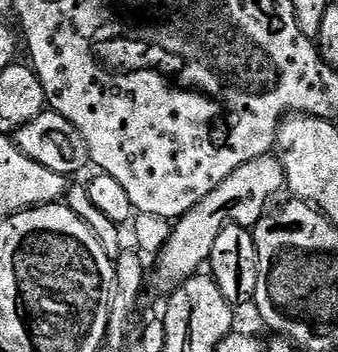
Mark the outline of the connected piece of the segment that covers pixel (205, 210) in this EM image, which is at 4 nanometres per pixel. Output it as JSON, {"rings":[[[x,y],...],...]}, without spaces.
{"rings":[[[270,154],[258,157],[256,161],[250,161],[232,172],[228,180],[224,180],[204,200],[200,200],[200,204],[193,206],[183,218],[173,223],[168,242],[157,251],[158,274],[163,284],[174,288],[199,273],[210,261],[216,236],[220,236],[226,226],[254,227],[267,213],[268,200],[284,187],[283,168],[277,157]]]}

